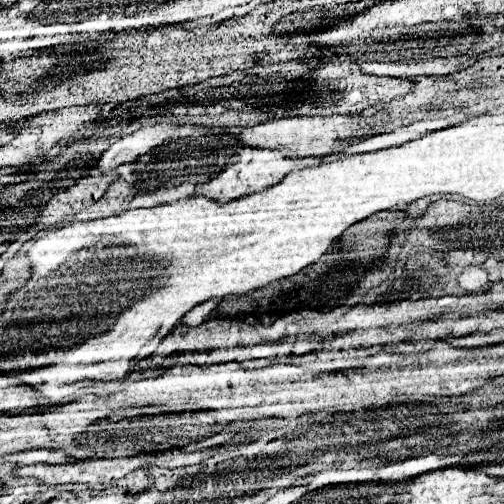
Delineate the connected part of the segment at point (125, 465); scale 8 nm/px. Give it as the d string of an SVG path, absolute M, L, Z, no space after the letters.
M96 459L90 463L72 463L72 465L24 465L14 473L22 477L36 477L48 485L56 483L112 483L136 467L142 467L144 461L138 459Z

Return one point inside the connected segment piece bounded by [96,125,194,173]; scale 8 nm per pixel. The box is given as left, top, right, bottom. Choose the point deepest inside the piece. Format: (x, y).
(125, 150)

